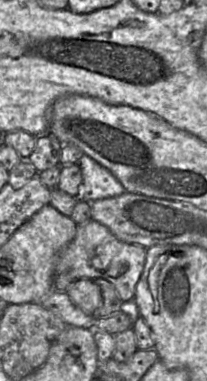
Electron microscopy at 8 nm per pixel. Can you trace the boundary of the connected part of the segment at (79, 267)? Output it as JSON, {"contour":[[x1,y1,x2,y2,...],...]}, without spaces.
{"contour":[[90,220,78,225,74,239,63,249,58,257,55,272,73,273,76,280,105,279,116,289,121,300,134,299,136,285,142,275,146,262,147,249,140,245,128,244,119,240,106,226]]}

